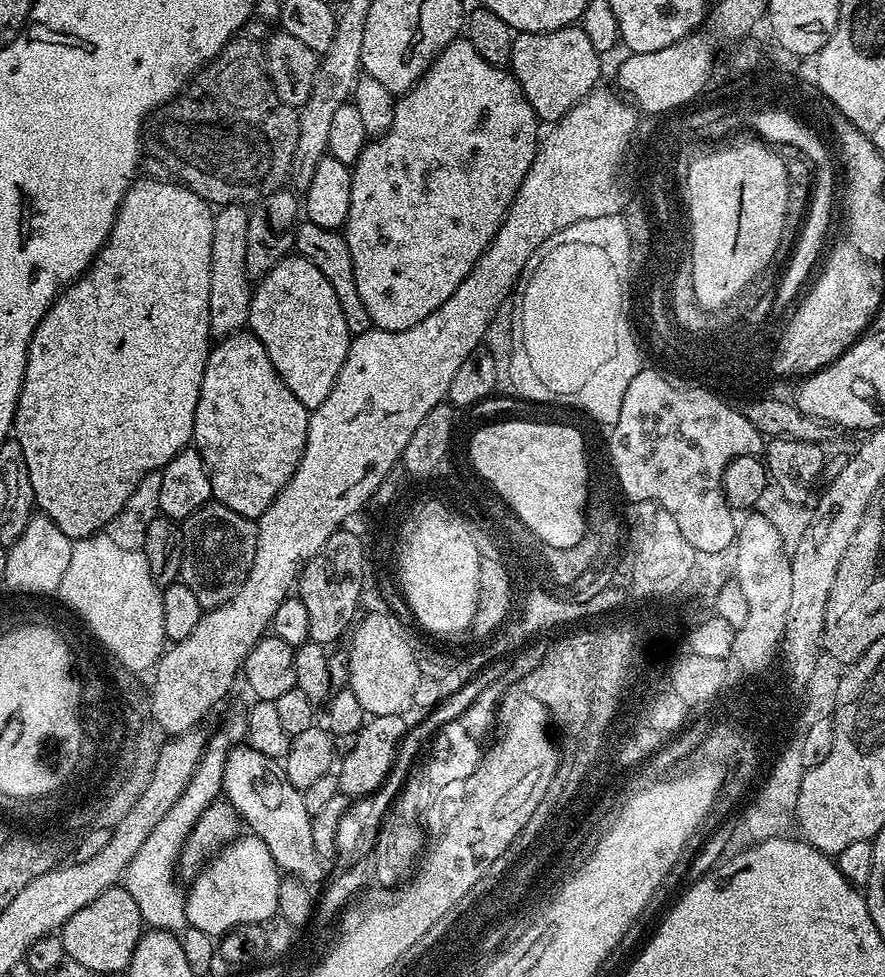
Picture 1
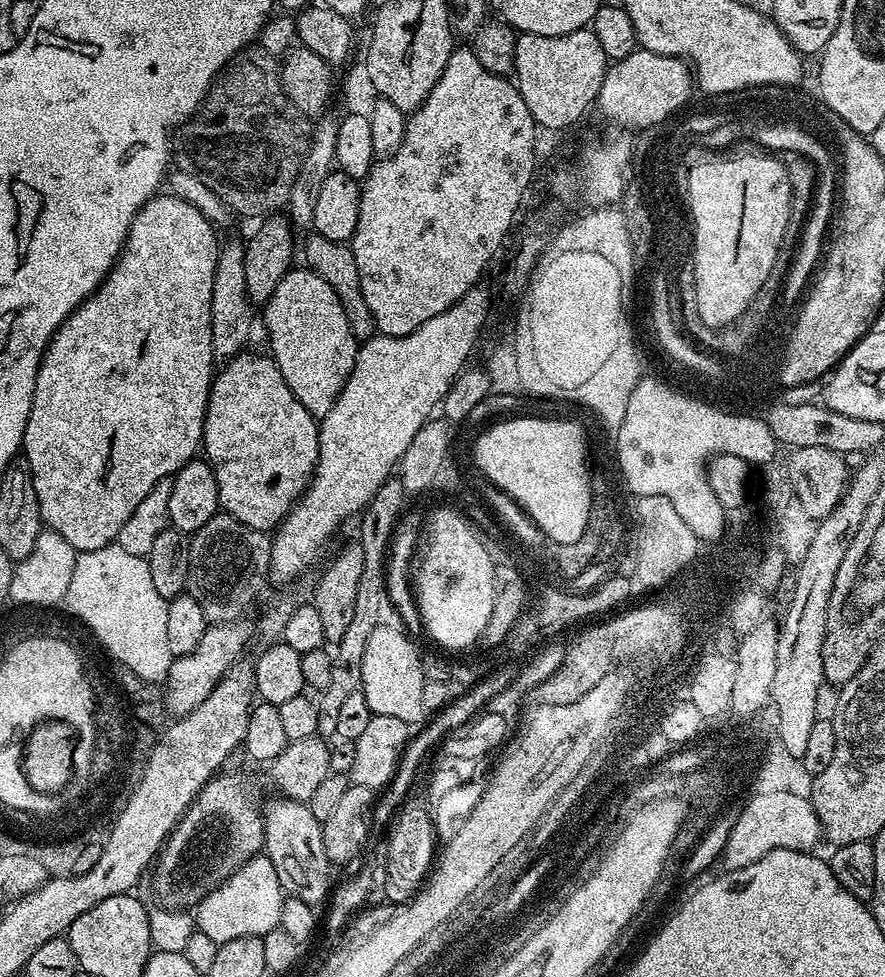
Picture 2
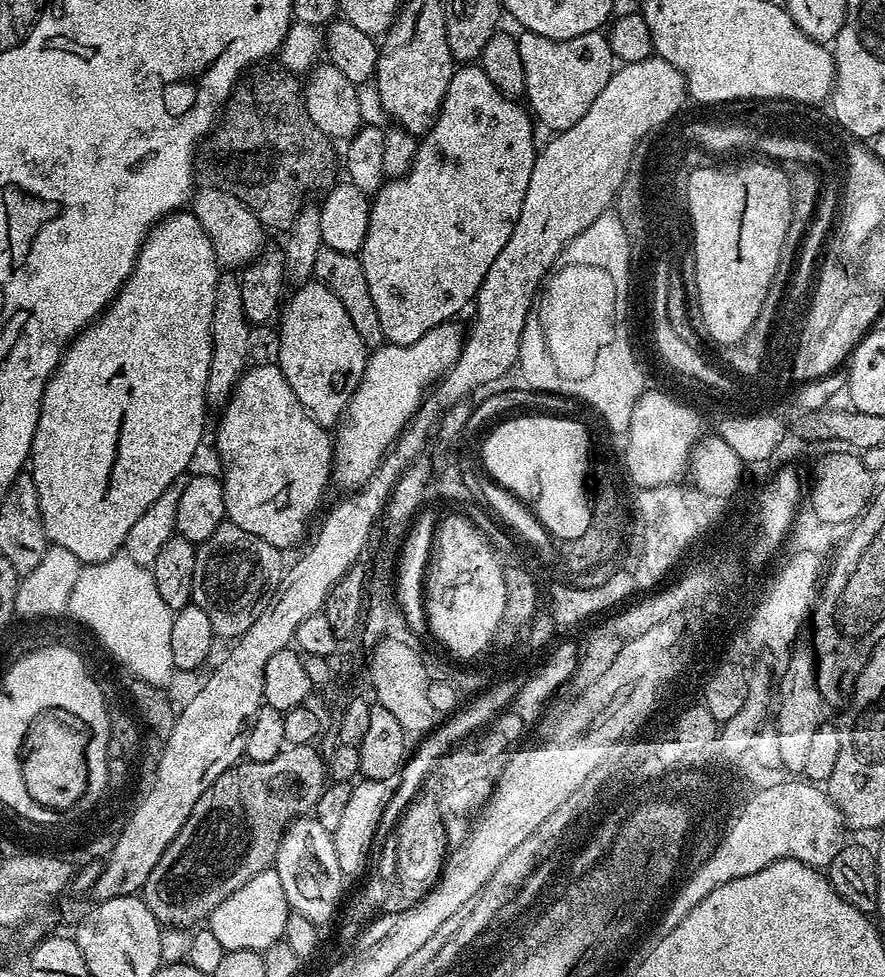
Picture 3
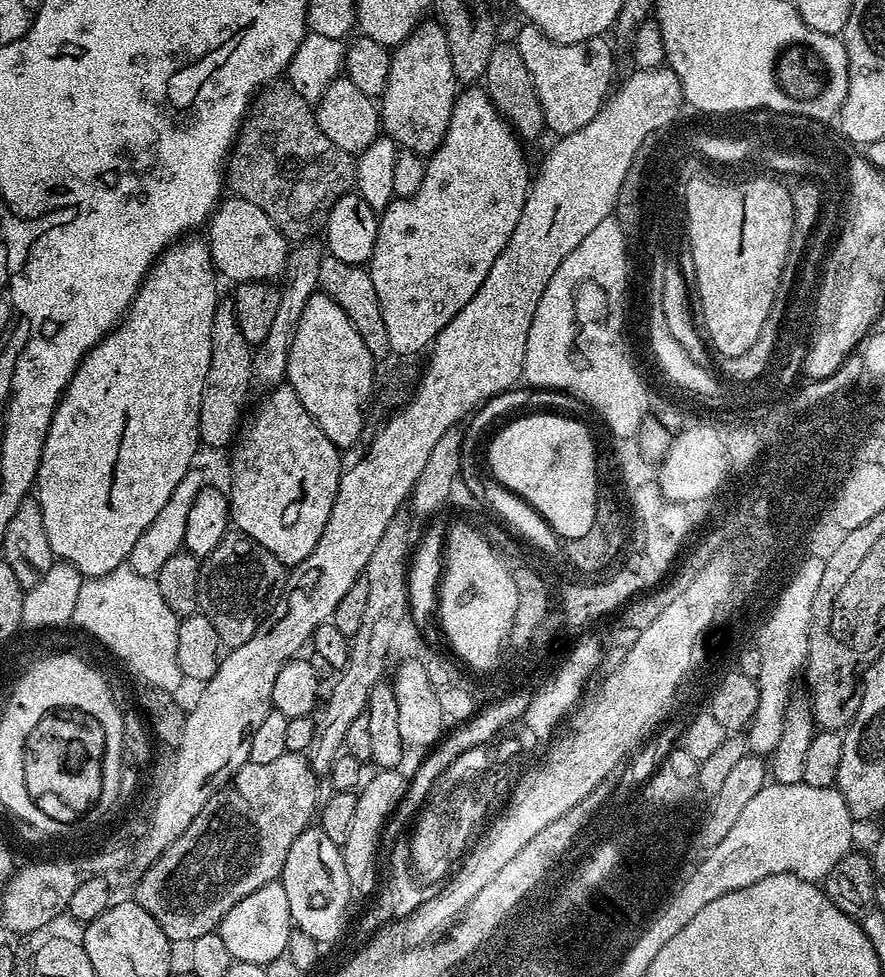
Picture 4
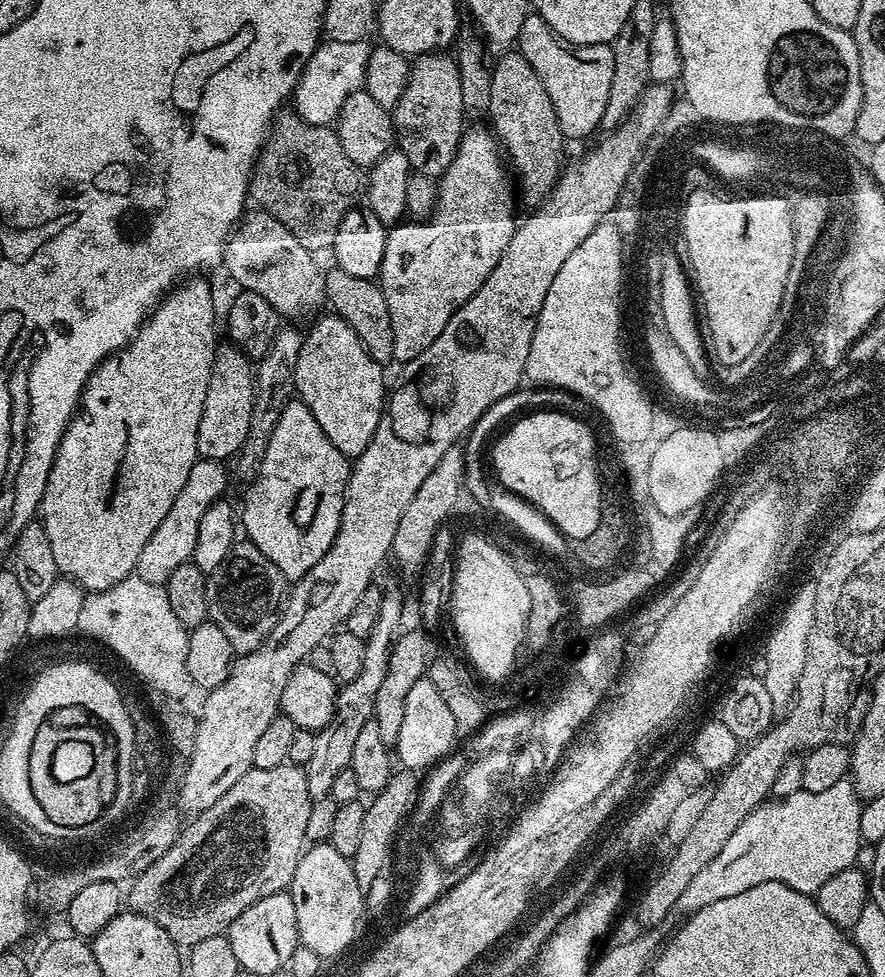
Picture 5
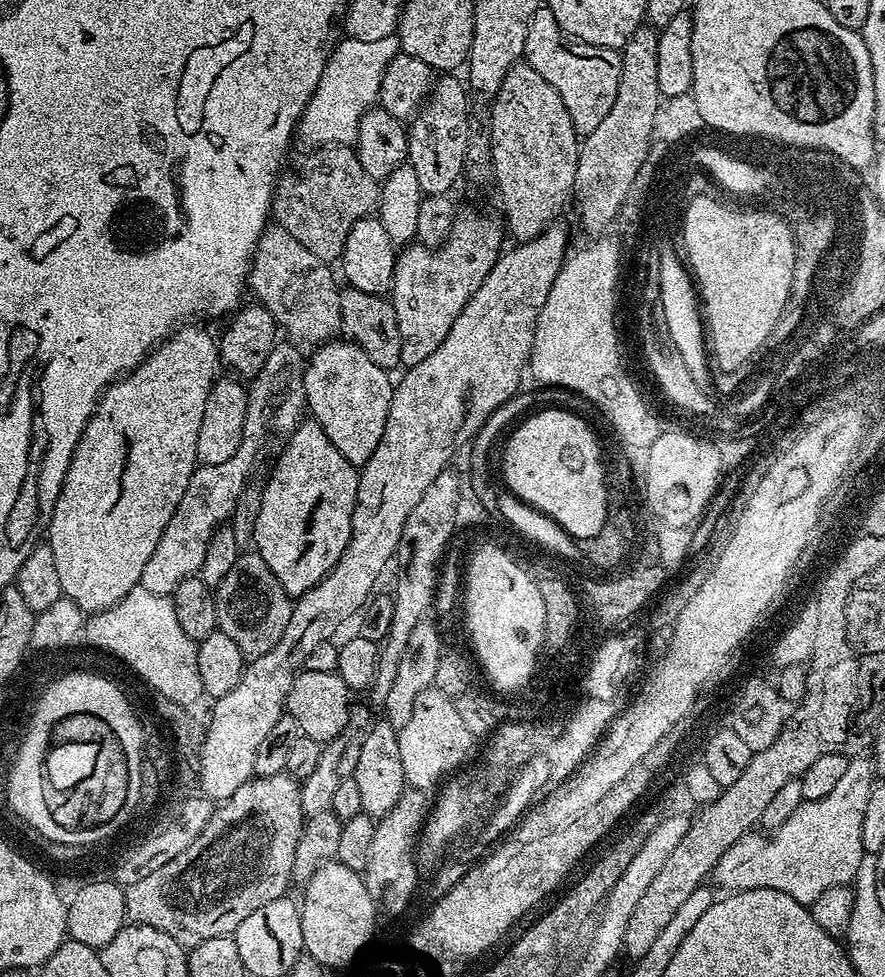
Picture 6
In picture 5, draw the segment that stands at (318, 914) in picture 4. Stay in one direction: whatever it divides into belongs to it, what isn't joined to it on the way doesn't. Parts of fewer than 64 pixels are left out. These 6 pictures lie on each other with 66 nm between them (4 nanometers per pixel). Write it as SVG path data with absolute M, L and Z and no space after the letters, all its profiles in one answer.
M316 842L300 855L290 885L301 945L322 958L340 956L356 940L360 919L365 919L364 895L354 878L352 861L338 854L331 842Z

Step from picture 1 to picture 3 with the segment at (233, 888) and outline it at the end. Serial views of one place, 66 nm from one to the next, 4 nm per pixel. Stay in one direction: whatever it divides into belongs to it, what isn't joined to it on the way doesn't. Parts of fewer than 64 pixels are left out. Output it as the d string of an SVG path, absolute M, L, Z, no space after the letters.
M275 867L262 870L246 882L222 906L211 912L206 921L206 927L212 931L214 938L222 942L225 952L234 950L254 950L263 952L264 949L276 943L284 934L290 909L286 902L286 894L282 894L282 881L278 879Z

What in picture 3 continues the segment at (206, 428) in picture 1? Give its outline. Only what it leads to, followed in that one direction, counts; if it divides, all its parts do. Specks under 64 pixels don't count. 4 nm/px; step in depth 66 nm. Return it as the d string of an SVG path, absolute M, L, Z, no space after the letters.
M269 362L269 364L260 364L249 367L236 384L232 396L227 404L224 405L219 413L220 425L216 428L216 452L220 455L220 460L224 463L224 476L222 475L222 483L224 485L224 515L227 523L247 530L249 534L254 534L254 538L262 538L262 542L270 542L270 546L281 550L289 550L304 536L304 527L312 520L312 515L320 508L320 503L324 500L324 491L330 488L332 478L332 462L334 459L334 440L330 435L329 429L322 427L318 422L314 422L314 418L302 406L302 402L298 402L298 394L294 394L294 390L290 390L290 382L286 382L286 378L282 374L279 364Z

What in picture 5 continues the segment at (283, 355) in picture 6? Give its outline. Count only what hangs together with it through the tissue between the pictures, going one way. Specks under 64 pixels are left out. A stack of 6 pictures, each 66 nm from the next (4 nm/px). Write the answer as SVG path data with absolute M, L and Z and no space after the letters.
M197 459L190 470L190 478L186 478L186 486L182 486L178 498L174 498L174 506L170 506L166 518L162 518L158 530L150 534L150 542L146 542L146 546L142 546L142 554L138 554L135 575L140 576L142 582L163 586L178 566L191 561L198 542L198 522L202 522L202 514L206 514L206 510L210 510L210 506L221 499L228 488L228 472L224 468L227 467L221 461Z

